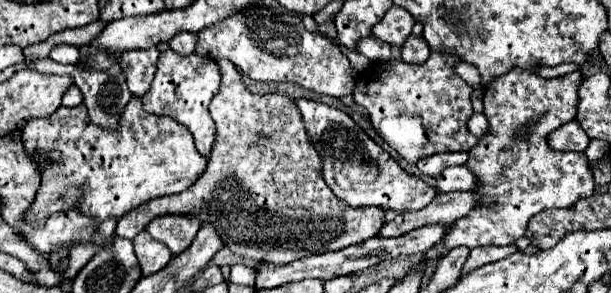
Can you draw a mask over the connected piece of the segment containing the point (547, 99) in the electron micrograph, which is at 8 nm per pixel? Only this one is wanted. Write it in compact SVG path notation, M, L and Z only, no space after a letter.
M512 69L504 77L494 79L488 89L484 91L484 115L488 117L488 131L486 137L480 137L476 147L470 149L468 169L476 175L478 185L472 189L480 195L480 205L474 207L468 215L460 217L456 223L452 223L444 235L444 239L438 243L438 247L432 247L424 253L424 259L436 259L452 251L454 247L480 247L480 245L512 245L518 237L526 233L526 225L530 217L544 209L554 207L572 207L572 203L590 197L594 193L594 177L588 169L588 159L584 153L558 153L548 147L546 137L550 131L558 129L560 125L572 121L576 117L578 107L578 87L582 83L582 73L574 71L562 77L544 79L536 73Z

